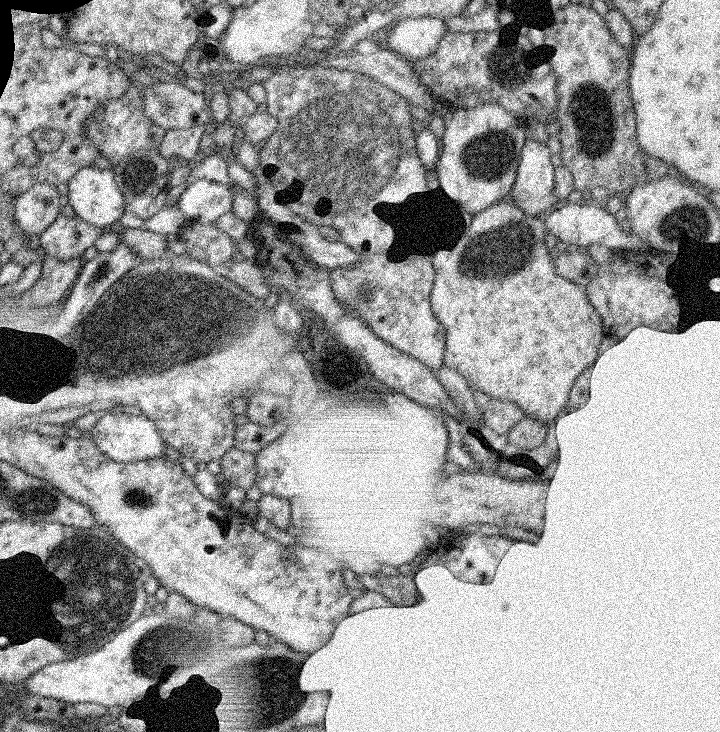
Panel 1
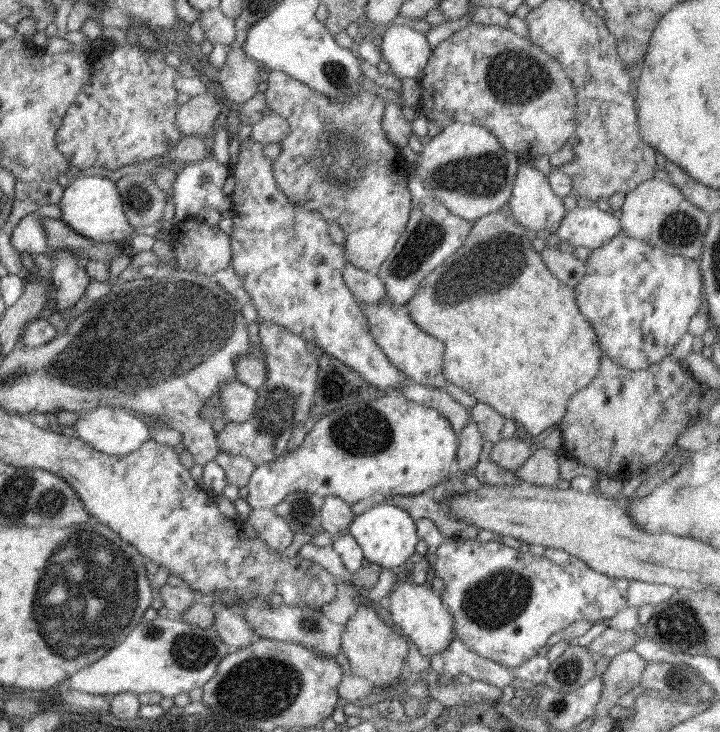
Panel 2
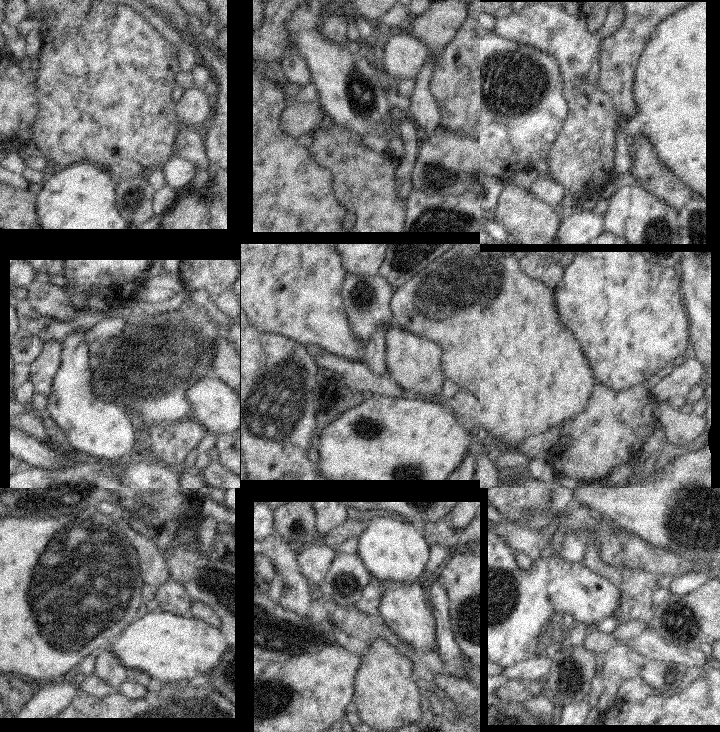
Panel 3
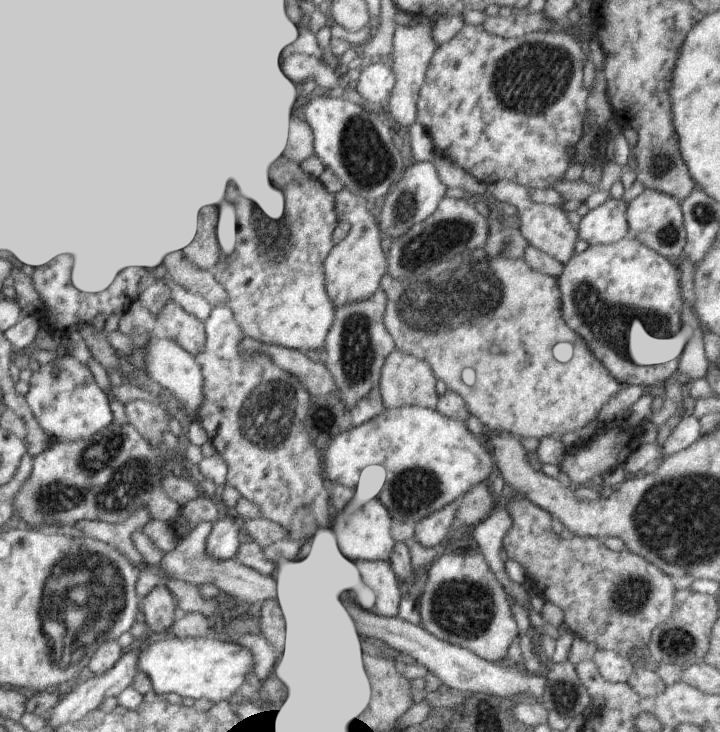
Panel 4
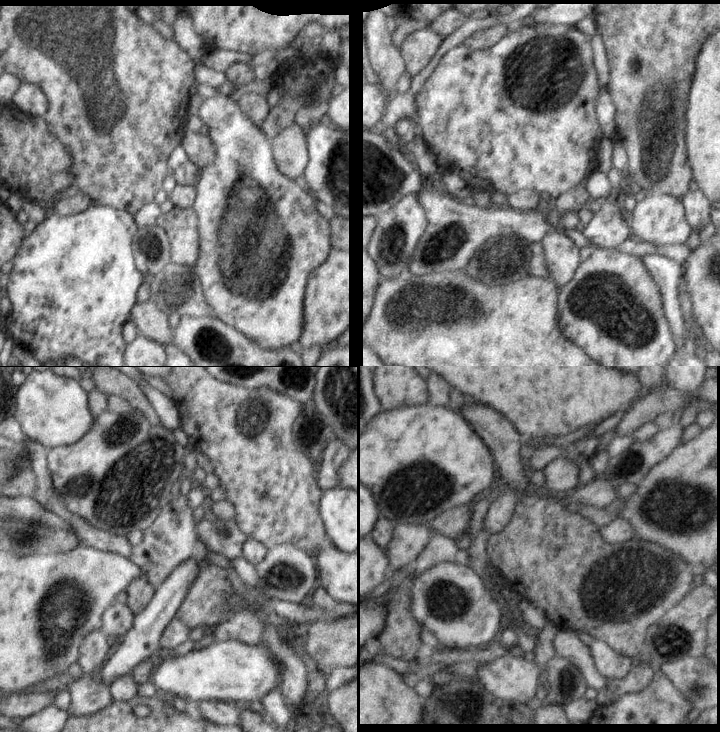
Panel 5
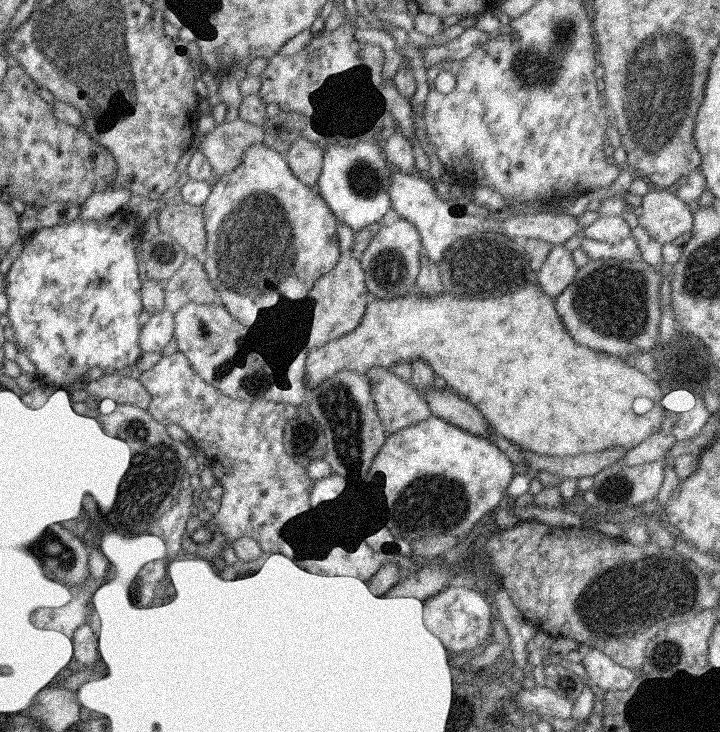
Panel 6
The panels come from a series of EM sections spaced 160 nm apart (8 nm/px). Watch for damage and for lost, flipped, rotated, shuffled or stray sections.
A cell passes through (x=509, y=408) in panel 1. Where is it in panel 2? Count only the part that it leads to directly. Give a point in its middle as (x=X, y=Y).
(x=494, y=428)

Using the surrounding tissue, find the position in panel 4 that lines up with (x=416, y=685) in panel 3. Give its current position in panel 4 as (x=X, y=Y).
(x=402, y=671)

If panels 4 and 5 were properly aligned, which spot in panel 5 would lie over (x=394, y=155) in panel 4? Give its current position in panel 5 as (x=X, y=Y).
(x=396, y=159)

